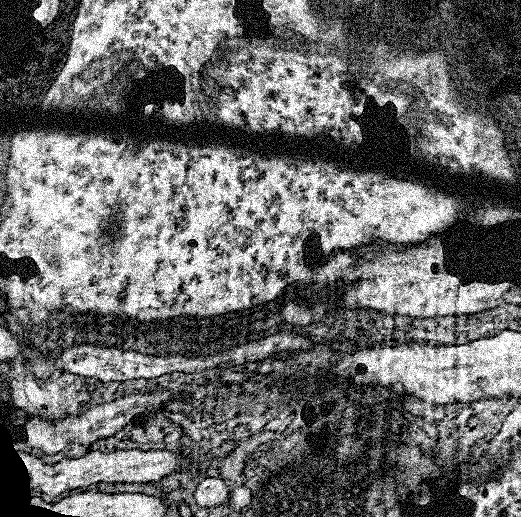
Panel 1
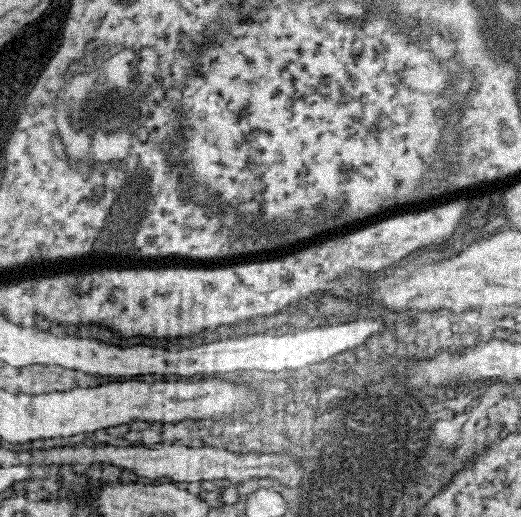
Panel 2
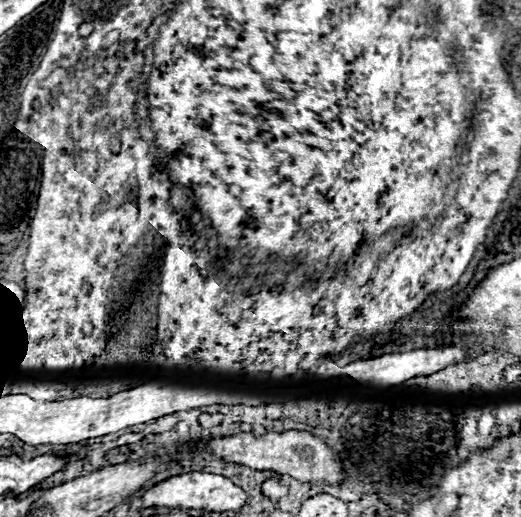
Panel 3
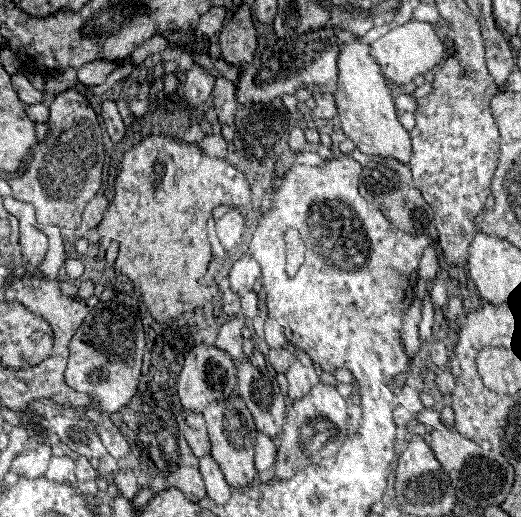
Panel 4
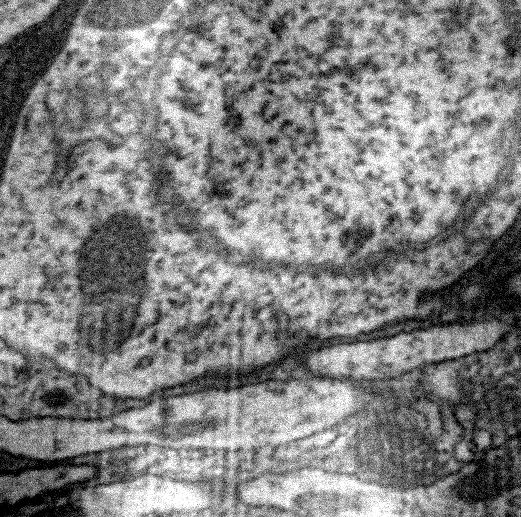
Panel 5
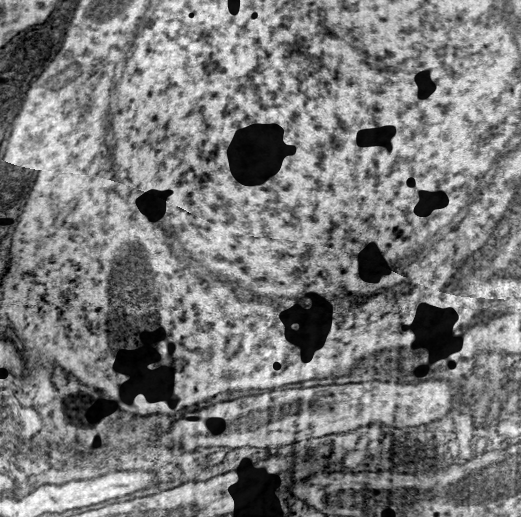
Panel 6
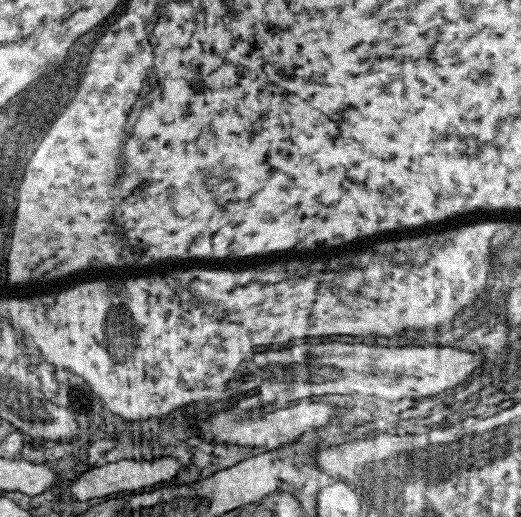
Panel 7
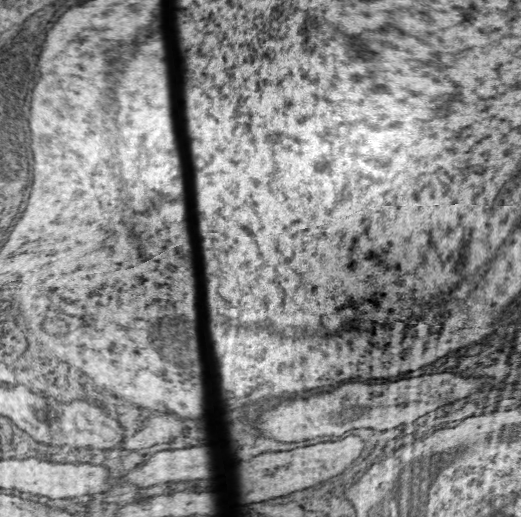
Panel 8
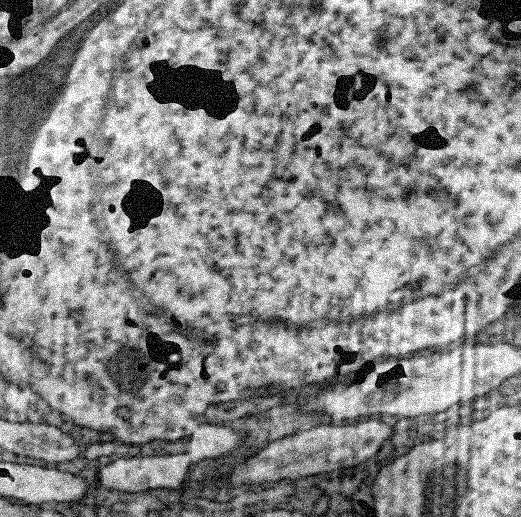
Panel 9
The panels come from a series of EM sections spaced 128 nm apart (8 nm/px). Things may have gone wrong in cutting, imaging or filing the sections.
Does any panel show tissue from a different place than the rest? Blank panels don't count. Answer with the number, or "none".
4

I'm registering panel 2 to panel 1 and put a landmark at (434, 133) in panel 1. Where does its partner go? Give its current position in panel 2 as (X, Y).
(437, 110)

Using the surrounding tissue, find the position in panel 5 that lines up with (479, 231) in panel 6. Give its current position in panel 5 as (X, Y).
(485, 253)

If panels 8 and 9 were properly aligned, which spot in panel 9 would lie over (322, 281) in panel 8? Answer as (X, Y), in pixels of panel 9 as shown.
(336, 263)

